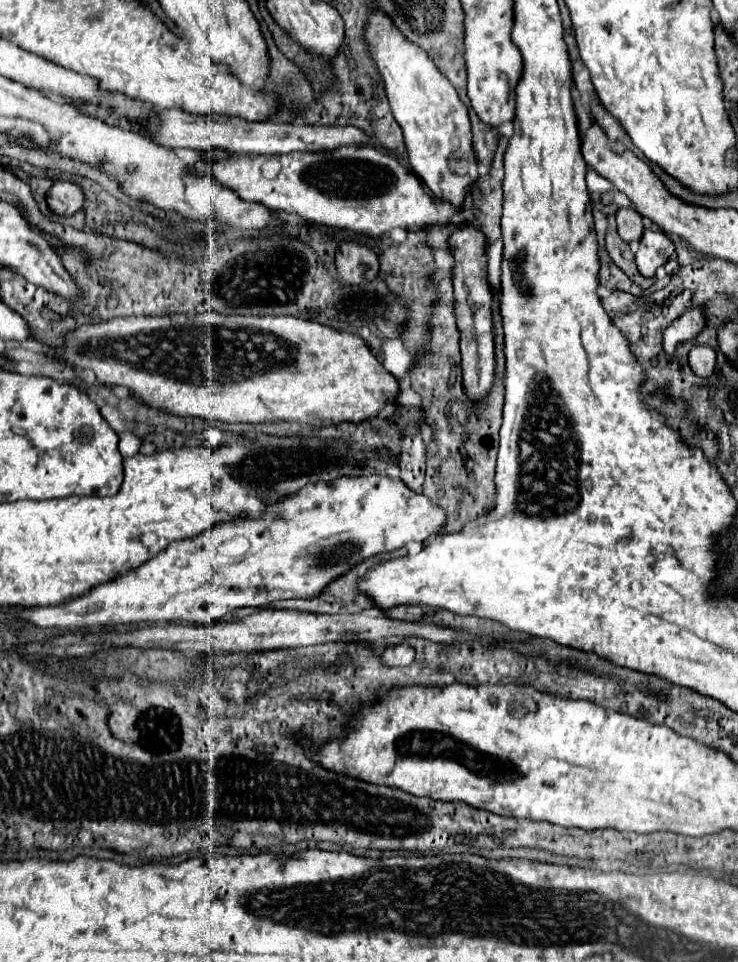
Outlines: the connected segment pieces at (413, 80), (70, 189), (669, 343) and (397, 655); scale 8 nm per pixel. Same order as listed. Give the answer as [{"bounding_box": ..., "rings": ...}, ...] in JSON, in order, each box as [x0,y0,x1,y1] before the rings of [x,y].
[{"bounding_box":[366,11,480,207],"rings":[[[374,11],[368,17],[366,43],[384,77],[394,119],[402,127],[412,171],[426,183],[436,199],[462,207],[468,189],[480,177],[472,145],[470,119],[464,103],[458,99],[452,83],[438,75],[432,59],[428,59],[420,47],[406,41],[386,13]]]},{"bounding_box":[46,181,84,215],"rings":[[[56,181],[46,193],[46,203],[56,215],[74,215],[84,207],[84,193],[76,183]]]},{"bounding_box":[664,311,704,355],"rings":[[[686,311],[680,319],[676,319],[676,323],[672,323],[664,331],[664,351],[672,355],[678,343],[696,337],[702,331],[702,327],[704,327],[704,311]]]},{"bounding_box":[382,643,414,665],"rings":[[[398,643],[392,647],[386,647],[382,653],[384,665],[410,665],[414,661],[414,649],[408,643]]]}]

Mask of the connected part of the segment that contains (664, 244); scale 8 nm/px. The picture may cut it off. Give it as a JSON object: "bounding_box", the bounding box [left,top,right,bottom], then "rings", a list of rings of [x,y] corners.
{"bounding_box":[636,231,674,279],"rings":[[[644,231],[636,251],[636,265],[642,277],[652,279],[658,267],[666,265],[674,257],[674,243],[662,231]]]}

